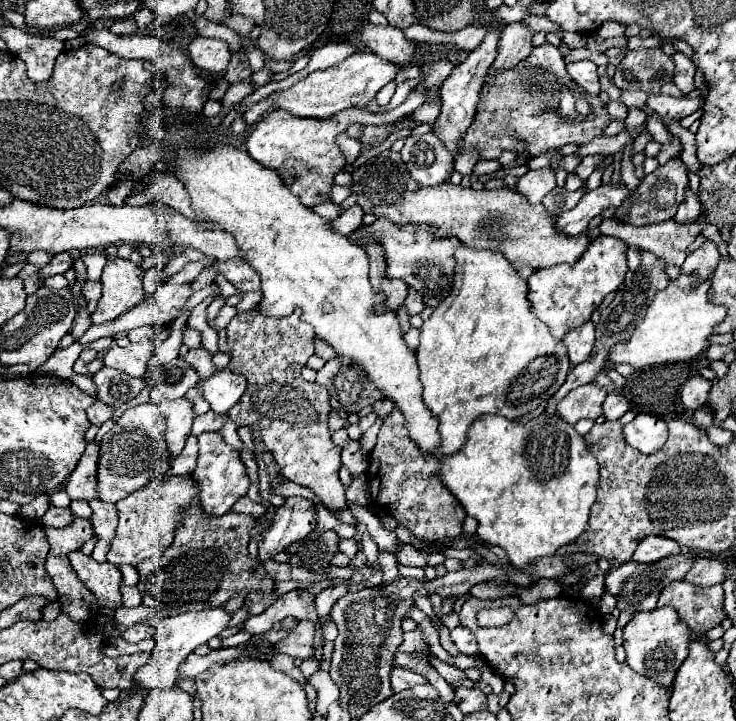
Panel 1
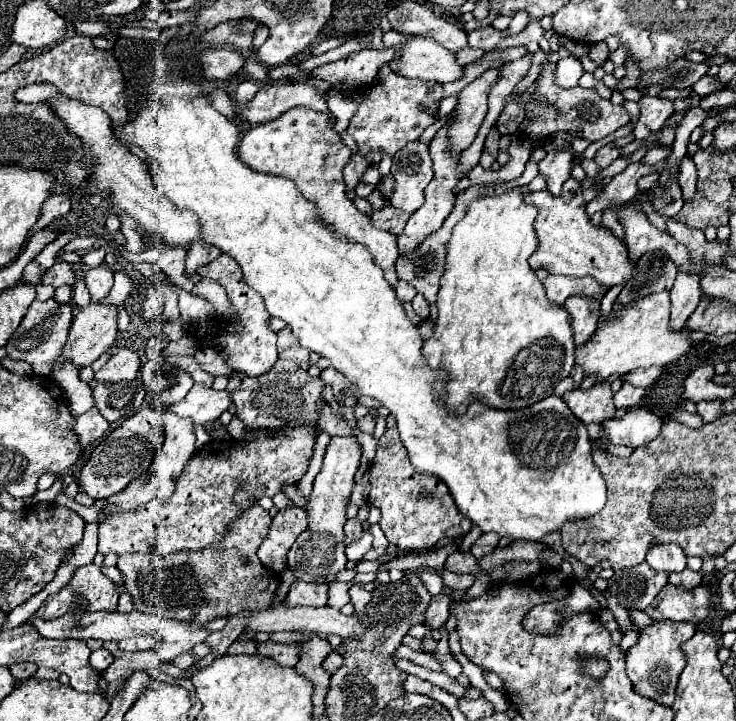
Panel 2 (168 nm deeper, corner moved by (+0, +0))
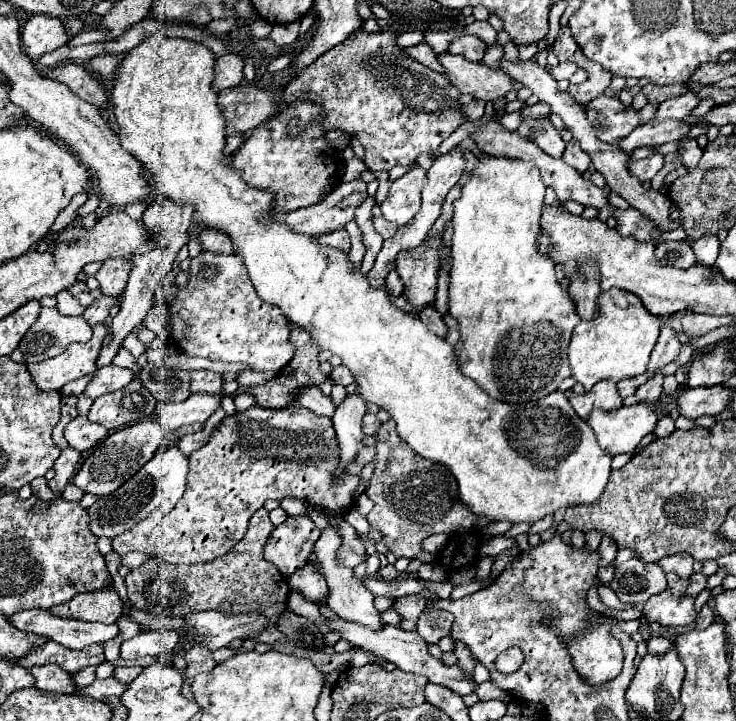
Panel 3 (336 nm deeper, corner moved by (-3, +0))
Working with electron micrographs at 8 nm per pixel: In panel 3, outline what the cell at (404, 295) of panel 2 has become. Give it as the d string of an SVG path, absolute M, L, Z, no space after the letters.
M391 271L389 277L387 277L387 289L391 291L393 297L399 297L403 293L403 281L401 277L397 275L397 271Z

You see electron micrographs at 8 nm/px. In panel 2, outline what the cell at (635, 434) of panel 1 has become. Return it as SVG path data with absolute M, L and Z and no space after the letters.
M630 409L622 419L608 419L602 425L610 443L644 447L660 433L662 419L646 409Z

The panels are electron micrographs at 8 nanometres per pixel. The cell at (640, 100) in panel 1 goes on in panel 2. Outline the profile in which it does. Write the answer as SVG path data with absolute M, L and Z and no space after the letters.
M644 95L640 101L640 121L650 127L650 131L660 131L664 121L674 113L672 101L662 99L662 97L650 97Z

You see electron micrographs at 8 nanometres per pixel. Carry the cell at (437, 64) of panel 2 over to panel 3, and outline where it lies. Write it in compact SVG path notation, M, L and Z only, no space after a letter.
M451 53L439 55L439 61L447 71L447 79L461 93L473 93L483 101L505 97L515 85L511 75L507 75L507 71L503 71L501 67L473 63L463 59L461 55L451 55Z

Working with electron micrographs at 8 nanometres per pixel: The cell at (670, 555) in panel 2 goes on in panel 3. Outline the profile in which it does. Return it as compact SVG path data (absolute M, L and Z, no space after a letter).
M687 553L669 555L669 557L661 559L659 565L663 567L663 571L675 571L681 579L691 577L691 573L693 573L693 557L687 555Z

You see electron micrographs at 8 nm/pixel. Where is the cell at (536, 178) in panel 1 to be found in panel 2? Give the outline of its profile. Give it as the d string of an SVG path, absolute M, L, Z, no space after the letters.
M550 151L540 163L538 163L538 171L540 175L544 175L546 179L546 189L552 195L560 195L564 181L570 177L570 161L574 159L574 155L570 155L568 151Z

